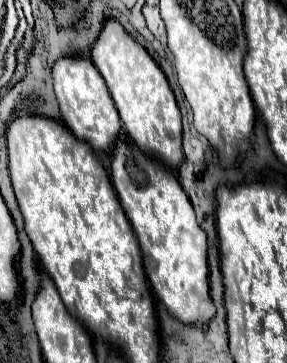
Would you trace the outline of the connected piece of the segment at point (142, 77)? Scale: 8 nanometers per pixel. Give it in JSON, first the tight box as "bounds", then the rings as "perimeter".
{"bounds":[90,20,182,168],"perimeter":[[[108,20],[102,26],[90,54],[94,66],[108,84],[128,136],[138,144],[138,148],[142,148],[142,152],[164,160],[168,168],[178,168],[182,164],[180,110],[174,92],[154,58],[126,32],[118,20]]]}

